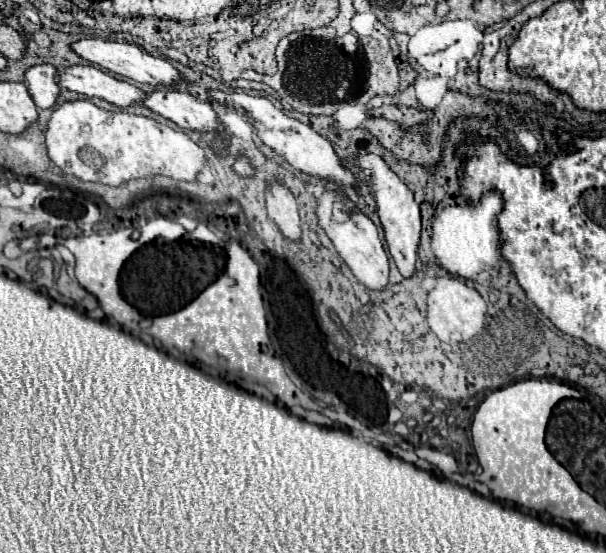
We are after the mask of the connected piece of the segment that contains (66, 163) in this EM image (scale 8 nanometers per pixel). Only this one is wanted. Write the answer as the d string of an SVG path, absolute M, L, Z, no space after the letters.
M70 100L52 112L46 128L46 146L50 160L66 174L108 186L156 174L192 182L206 164L204 150L182 130L124 110L108 112L88 100Z

